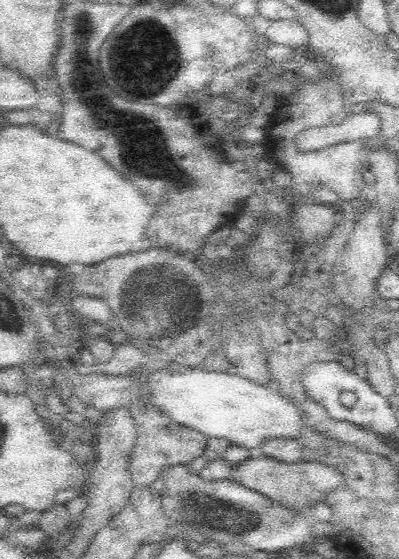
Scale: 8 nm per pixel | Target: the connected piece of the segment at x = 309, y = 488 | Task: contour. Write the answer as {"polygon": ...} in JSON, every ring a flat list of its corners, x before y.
{"polygon":[[261,456,257,460,247,458,241,464,233,466,231,468,231,480,245,486,245,488,249,488,249,490,265,494,273,502,279,502,279,504,289,506,293,510,301,510,301,508,305,508,309,504,323,502,327,498,327,494,331,490,335,490,335,486,339,486,339,482,343,482,343,476,335,468,319,464,319,462,285,464,285,462]]}

